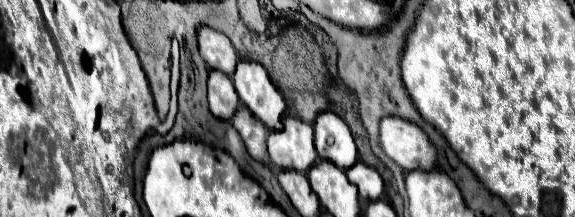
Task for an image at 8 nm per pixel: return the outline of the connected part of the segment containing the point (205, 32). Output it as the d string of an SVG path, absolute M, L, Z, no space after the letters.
M200 26L198 28L198 46L200 46L200 56L212 70L220 70L224 74L232 74L238 64L238 54L232 46L232 42L218 30L210 26Z

